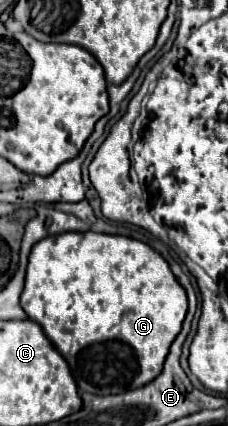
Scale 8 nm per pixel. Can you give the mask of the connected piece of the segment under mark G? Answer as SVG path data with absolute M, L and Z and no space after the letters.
M87 231L87 233L61 233L61 235L53 235L53 237L47 237L47 239L35 243L35 247L31 249L31 255L29 255L29 263L27 263L25 289L21 293L21 307L31 321L35 321L43 327L45 335L53 341L57 351L65 357L65 361L69 363L71 373L77 381L77 387L81 391L87 391L93 395L115 395L115 393L123 393L129 389L139 389L147 383L151 383L161 373L169 347L175 341L175 337L179 335L181 323L185 319L187 295L185 295L185 289L175 279L175 275L171 273L167 261L149 245L135 241L131 237L123 237L123 235L105 235L105 233Z

